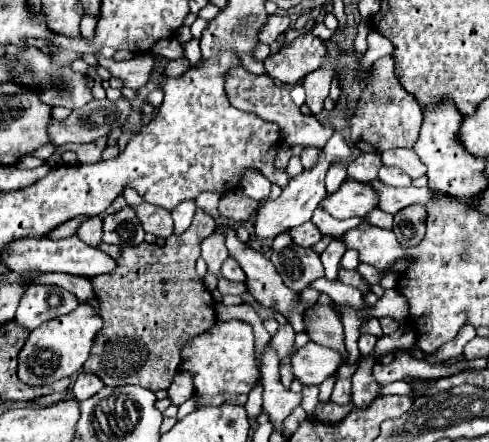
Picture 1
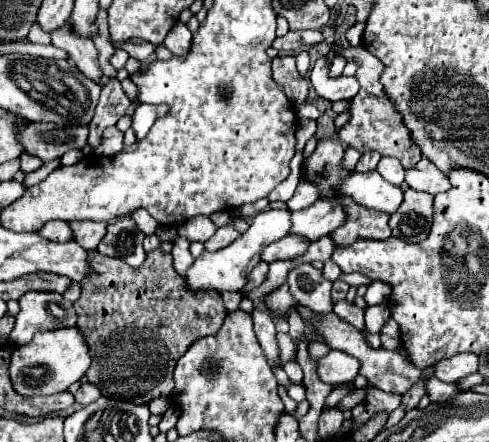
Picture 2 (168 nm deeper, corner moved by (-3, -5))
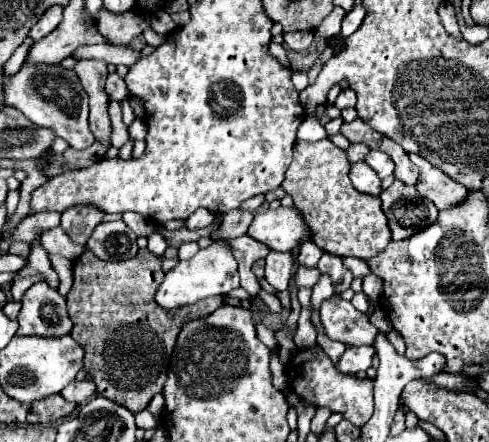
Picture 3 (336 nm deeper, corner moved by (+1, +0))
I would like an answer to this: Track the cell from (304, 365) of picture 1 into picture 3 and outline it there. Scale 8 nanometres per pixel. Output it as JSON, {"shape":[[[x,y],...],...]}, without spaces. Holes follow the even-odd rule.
{"shape":[[[348,346],[338,362],[338,370],[344,374],[356,374],[372,366],[376,350],[372,346]]]}

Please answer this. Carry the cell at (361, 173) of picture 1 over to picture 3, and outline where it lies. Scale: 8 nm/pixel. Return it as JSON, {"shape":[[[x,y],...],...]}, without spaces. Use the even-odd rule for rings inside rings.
{"shape":[[[350,144],[348,150],[346,150],[346,156],[348,156],[350,162],[362,162],[366,152],[368,152],[366,144]]]}

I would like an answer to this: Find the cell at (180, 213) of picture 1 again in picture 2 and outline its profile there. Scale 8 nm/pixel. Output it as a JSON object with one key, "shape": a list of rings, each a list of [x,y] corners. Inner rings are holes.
{"shape":[[[178,237],[174,241],[174,249],[172,249],[172,257],[174,257],[174,269],[178,273],[184,273],[192,267],[194,263],[194,257],[190,255],[190,239],[186,237]]]}

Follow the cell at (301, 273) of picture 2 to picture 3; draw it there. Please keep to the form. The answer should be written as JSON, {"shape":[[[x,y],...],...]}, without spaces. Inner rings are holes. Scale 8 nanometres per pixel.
{"shape":[[[332,296],[320,308],[320,322],[326,336],[348,346],[362,346],[374,342],[376,326],[370,324],[368,316],[358,312],[350,302]]]}

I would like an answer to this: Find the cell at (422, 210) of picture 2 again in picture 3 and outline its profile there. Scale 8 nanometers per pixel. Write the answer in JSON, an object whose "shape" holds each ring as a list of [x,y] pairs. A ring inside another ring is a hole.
{"shape":[[[394,180],[392,186],[380,194],[380,200],[392,230],[392,240],[410,238],[438,218],[434,204],[418,196],[414,186],[406,186],[400,180]]]}

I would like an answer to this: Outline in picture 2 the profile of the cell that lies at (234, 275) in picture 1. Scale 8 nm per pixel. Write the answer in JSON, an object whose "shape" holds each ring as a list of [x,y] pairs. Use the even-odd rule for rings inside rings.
{"shape":[[[270,209],[268,213],[258,213],[252,219],[252,225],[246,233],[242,233],[232,245],[220,249],[218,253],[206,253],[194,261],[194,265],[186,273],[186,281],[194,291],[198,289],[216,289],[216,291],[238,291],[248,281],[250,271],[260,263],[260,255],[266,245],[278,241],[280,237],[290,233],[290,209]]]}

